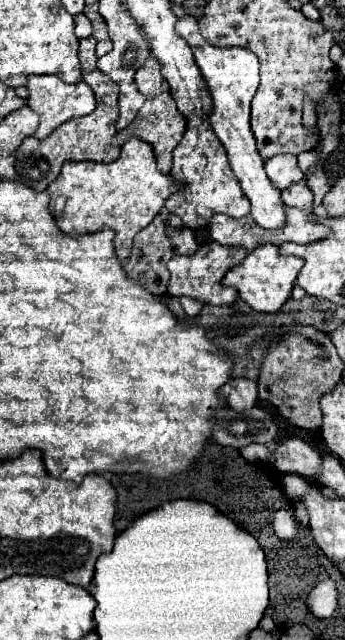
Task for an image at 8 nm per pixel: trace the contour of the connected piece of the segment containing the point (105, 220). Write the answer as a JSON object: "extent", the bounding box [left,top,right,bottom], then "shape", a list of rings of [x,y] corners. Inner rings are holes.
{"extent":[47,138,175,260],"shape":[[[131,138],[123,144],[115,162],[65,162],[59,176],[49,184],[47,192],[51,194],[49,210],[65,234],[83,236],[111,228],[115,232],[117,258],[127,260],[135,234],[149,226],[175,188],[173,178],[165,176],[157,168],[153,148],[139,138]]]}

